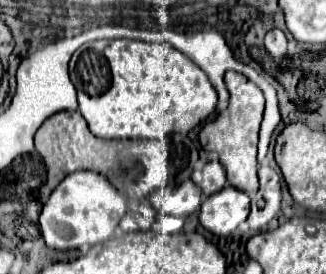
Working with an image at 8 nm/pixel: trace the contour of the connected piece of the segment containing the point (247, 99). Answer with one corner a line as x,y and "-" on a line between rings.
235,71
225,73
225,85
231,93
229,107
221,113
217,113
215,119
203,125
199,133
199,143
203,149
211,149
219,153
219,161
227,171
227,181
245,191
247,195
255,195
259,189
257,181
257,135
259,135
259,125
263,119
263,107
265,107
265,97
261,89
257,89
255,83
251,83
247,77

